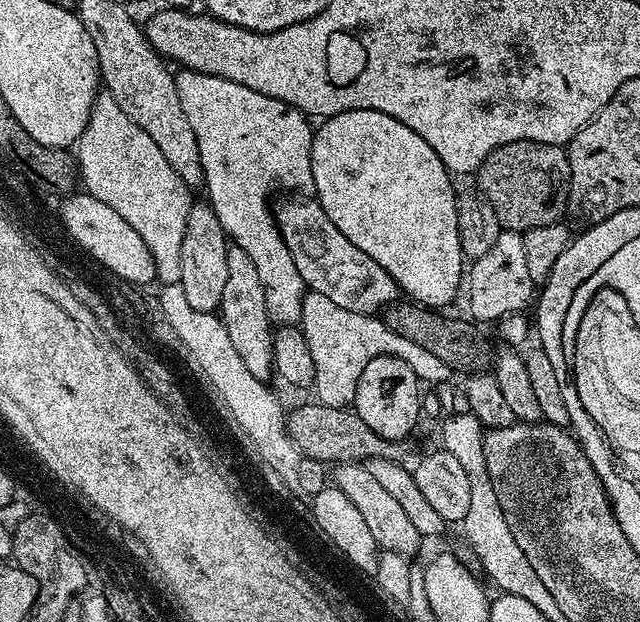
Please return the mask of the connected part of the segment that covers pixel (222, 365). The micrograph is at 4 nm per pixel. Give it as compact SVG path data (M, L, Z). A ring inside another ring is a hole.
M100 92L96 95L86 128L74 147L74 157L78 163L78 178L83 189L87 193L93 194L98 200L102 200L102 204L114 208L114 212L118 212L118 216L122 216L122 220L126 220L126 224L130 224L130 228L134 228L134 232L138 232L138 236L142 236L146 248L150 248L150 252L154 256L157 279L161 283L163 281L172 282L172 286L161 288L158 301L162 303L163 311L168 313L169 321L172 321L172 325L176 326L177 333L180 333L184 341L188 342L188 346L191 347L196 358L199 358L200 362L203 362L204 368L208 369L208 374L211 374L218 384L225 386L231 393L230 408L234 411L234 417L241 426L251 449L257 449L259 455L264 454L264 458L268 458L268 462L272 462L272 466L276 466L276 470L280 470L280 474L284 474L282 468L286 468L286 470L298 468L302 455L294 444L294 440L290 440L285 407L280 407L275 392L270 388L271 385L268 382L258 380L258 376L252 375L246 369L246 364L242 364L242 356L238 356L238 352L230 340L230 335L226 333L224 321L213 312L198 312L198 308L192 307L186 300L186 292L182 292L182 288L176 284L180 281L180 269L182 268L182 236L186 236L186 216L194 201L193 195L188 195L191 194L190 187L182 180L182 176L178 176L178 172L174 172L174 168L170 168L170 164L167 162L166 156L162 156L158 144L154 144L154 140L150 140L150 136L146 136L146 132L142 132L142 128L138 128L138 124L134 124L134 120L130 120L130 116L126 116L126 112L122 112L122 108L116 103L114 96L110 96L106 92Z

